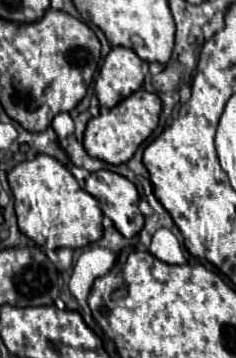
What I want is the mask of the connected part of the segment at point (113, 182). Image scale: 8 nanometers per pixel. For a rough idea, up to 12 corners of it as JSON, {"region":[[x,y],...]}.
{"region":[[96,171],[84,189],[124,237],[144,227],[138,191],[112,171]]}

